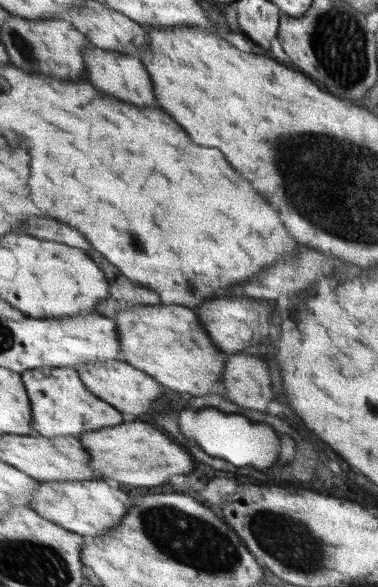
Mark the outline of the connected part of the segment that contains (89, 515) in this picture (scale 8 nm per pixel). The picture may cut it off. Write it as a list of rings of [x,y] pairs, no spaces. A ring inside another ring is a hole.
[[[102,478],[93,480],[59,480],[40,481],[39,487],[33,490],[30,508],[50,522],[58,523],[66,530],[74,531],[86,538],[100,536],[121,524],[123,516],[135,506],[136,501],[124,494],[118,485]]]

